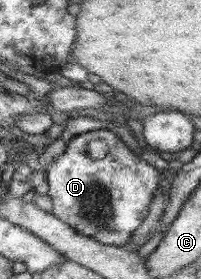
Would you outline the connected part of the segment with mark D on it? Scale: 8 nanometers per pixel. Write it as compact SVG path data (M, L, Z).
M106 128L72 136L63 153L44 171L48 186L46 195L52 201L51 215L71 227L77 234L112 247L125 247L131 242L132 232L139 228L149 214L152 196L161 180L160 172L155 167L140 159L138 153L132 151L116 134Z

